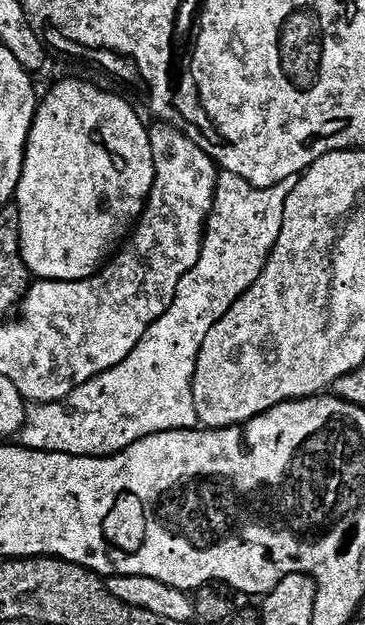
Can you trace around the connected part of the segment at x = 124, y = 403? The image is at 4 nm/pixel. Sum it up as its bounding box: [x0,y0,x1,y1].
[20,179,293,457]

